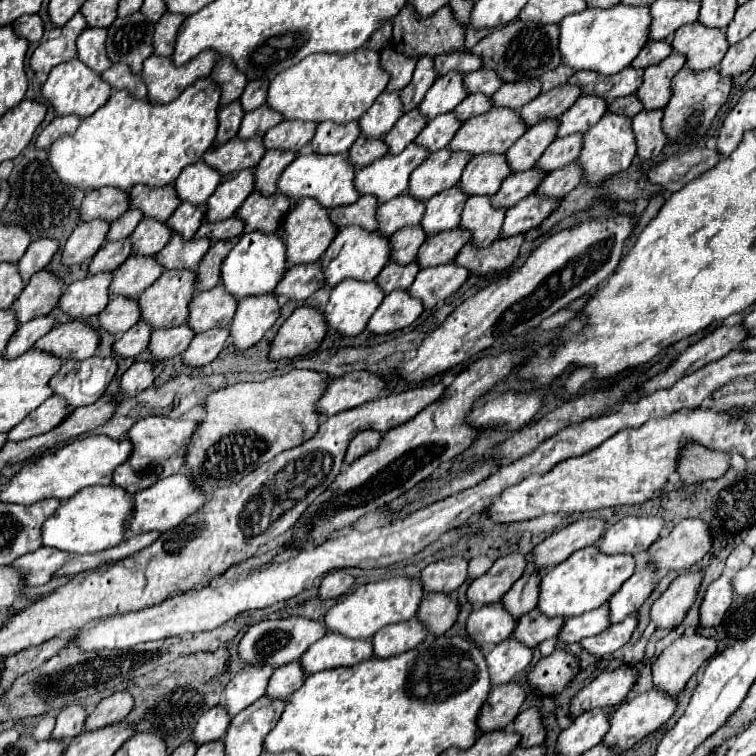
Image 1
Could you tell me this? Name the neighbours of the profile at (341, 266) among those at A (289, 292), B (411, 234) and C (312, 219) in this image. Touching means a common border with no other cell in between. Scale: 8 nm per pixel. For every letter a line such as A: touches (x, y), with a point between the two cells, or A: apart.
A: touches (322, 273)
B: touches (389, 249)
C: touches (328, 245)

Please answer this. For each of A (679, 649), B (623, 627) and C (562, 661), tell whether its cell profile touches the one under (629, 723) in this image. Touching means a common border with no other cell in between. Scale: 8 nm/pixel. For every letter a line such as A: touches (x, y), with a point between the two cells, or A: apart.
A: touches (664, 692)
B: apart
C: apart

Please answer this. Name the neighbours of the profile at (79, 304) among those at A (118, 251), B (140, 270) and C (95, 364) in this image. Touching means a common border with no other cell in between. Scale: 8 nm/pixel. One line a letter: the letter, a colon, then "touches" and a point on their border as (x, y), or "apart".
A: touches (99, 273)
B: touches (109, 285)
C: apart

